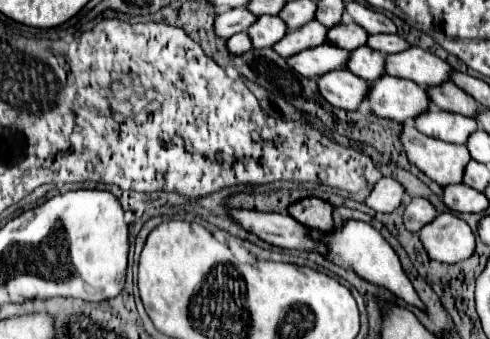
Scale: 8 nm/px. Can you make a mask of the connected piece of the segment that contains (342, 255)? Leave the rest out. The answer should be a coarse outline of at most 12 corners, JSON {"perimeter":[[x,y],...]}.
{"perimeter":[[344,220],[312,234],[324,258],[426,310],[376,228]]}

